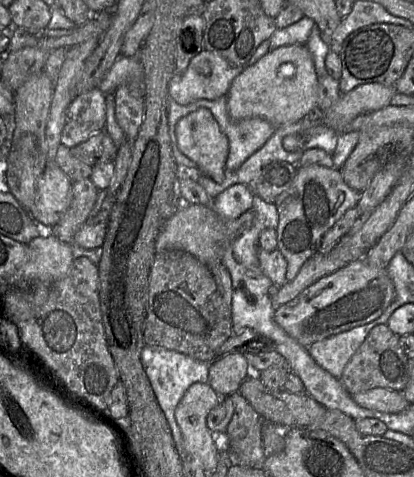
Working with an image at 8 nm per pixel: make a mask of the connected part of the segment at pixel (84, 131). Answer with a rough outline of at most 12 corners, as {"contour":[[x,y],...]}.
{"contour":[[98,88],[69,105],[61,144],[73,148],[104,130]]}

